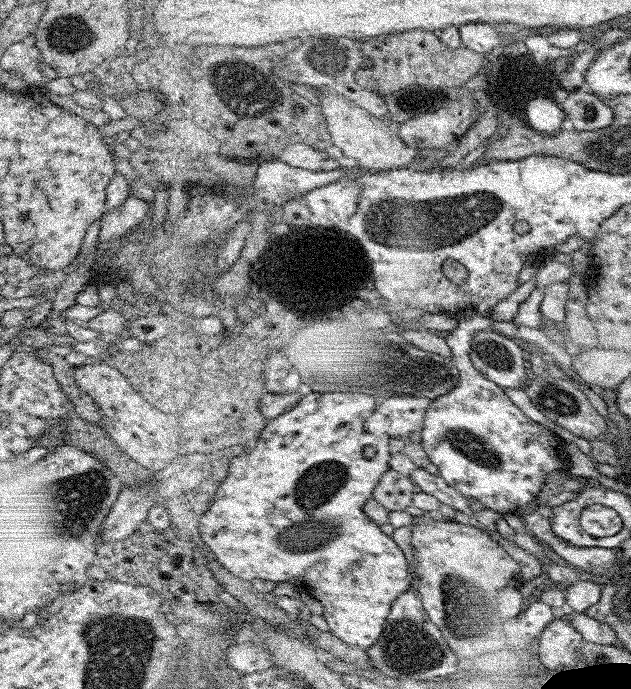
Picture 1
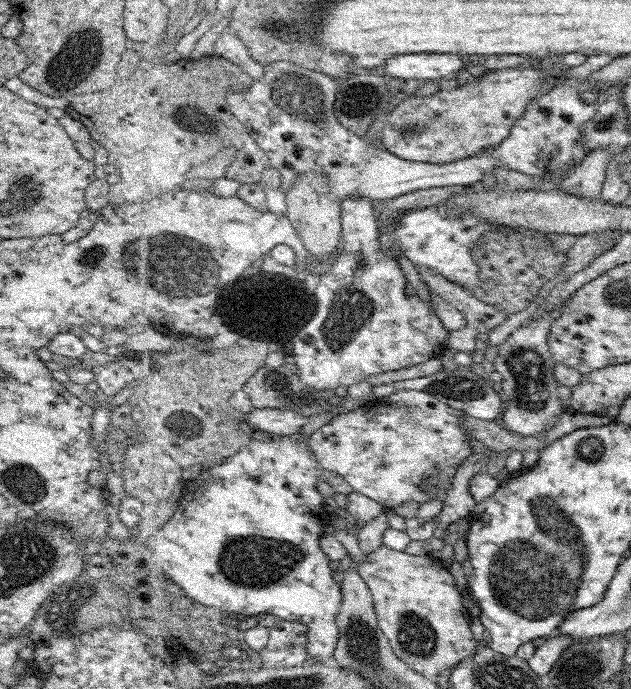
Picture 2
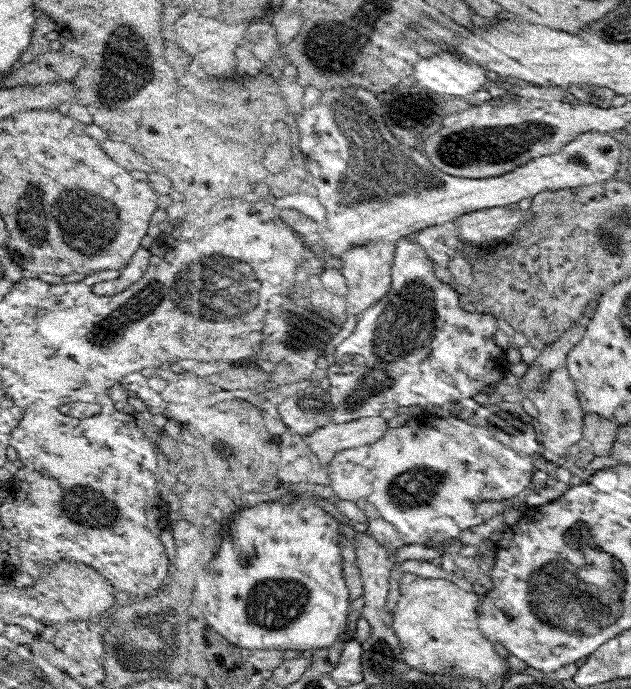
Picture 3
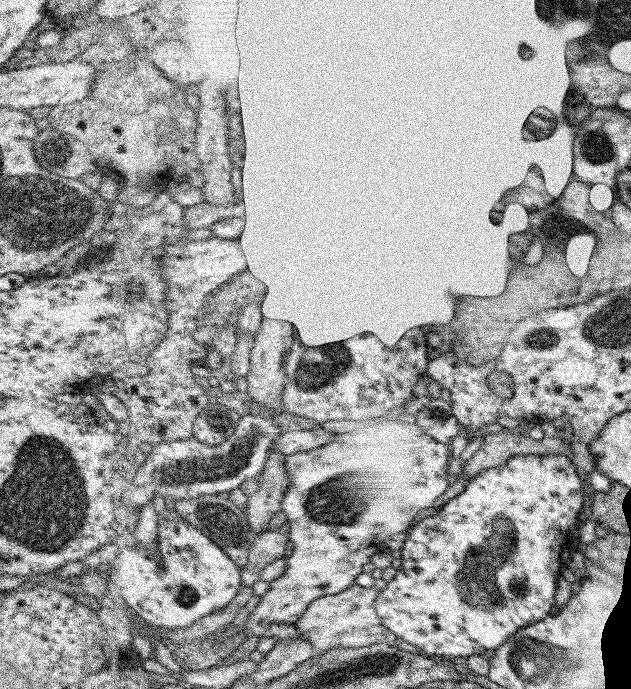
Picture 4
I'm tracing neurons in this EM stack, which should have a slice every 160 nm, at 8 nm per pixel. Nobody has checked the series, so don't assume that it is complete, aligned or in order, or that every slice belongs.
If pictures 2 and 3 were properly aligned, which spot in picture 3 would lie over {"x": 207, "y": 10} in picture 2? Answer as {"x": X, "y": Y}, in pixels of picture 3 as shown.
{"x": 261, "y": 25}

